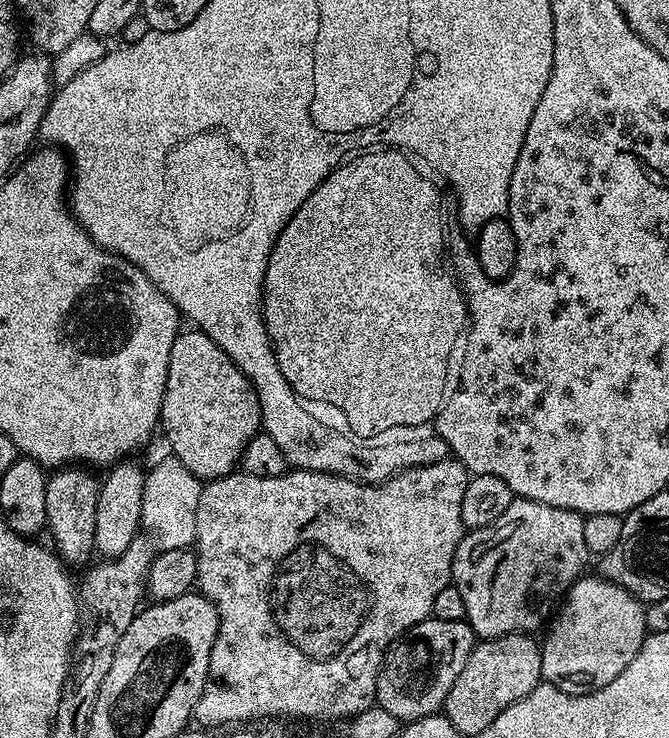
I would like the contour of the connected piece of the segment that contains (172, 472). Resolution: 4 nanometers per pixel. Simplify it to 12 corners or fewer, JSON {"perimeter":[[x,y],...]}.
{"perimeter":[[177,456],[147,469],[140,527],[159,551],[195,545],[201,487]]}

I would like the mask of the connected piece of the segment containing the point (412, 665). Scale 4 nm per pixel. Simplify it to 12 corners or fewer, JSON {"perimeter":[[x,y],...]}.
{"perimeter":[[465,619],[418,622],[385,655],[375,703],[437,715],[477,643]]}

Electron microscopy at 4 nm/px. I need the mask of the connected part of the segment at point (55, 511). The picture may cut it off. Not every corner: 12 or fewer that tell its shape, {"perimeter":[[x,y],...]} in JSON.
{"perimeter":[[84,466],[48,476],[46,525],[61,560],[94,556],[98,480]]}

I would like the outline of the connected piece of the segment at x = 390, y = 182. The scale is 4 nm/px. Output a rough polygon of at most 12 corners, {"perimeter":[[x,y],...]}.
{"perimeter":[[330,162],[264,275],[301,401],[435,421],[464,304],[438,173]]}

